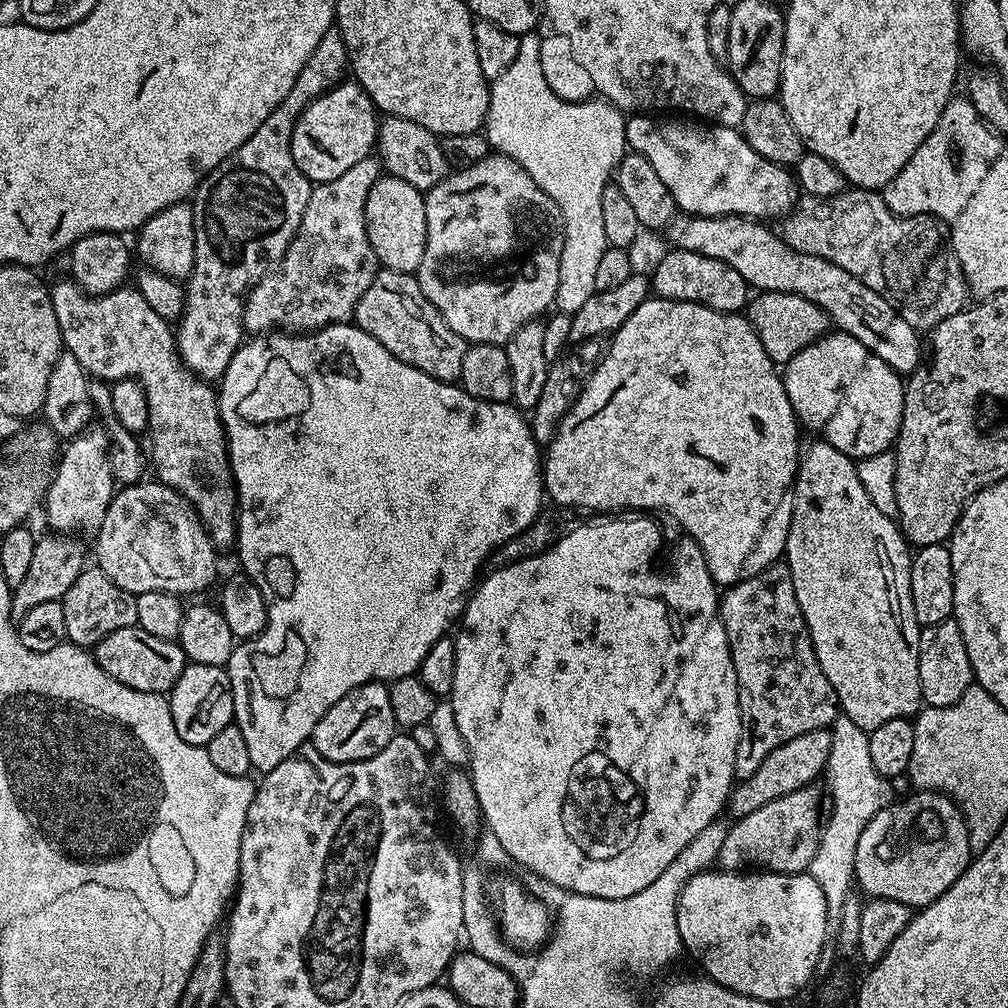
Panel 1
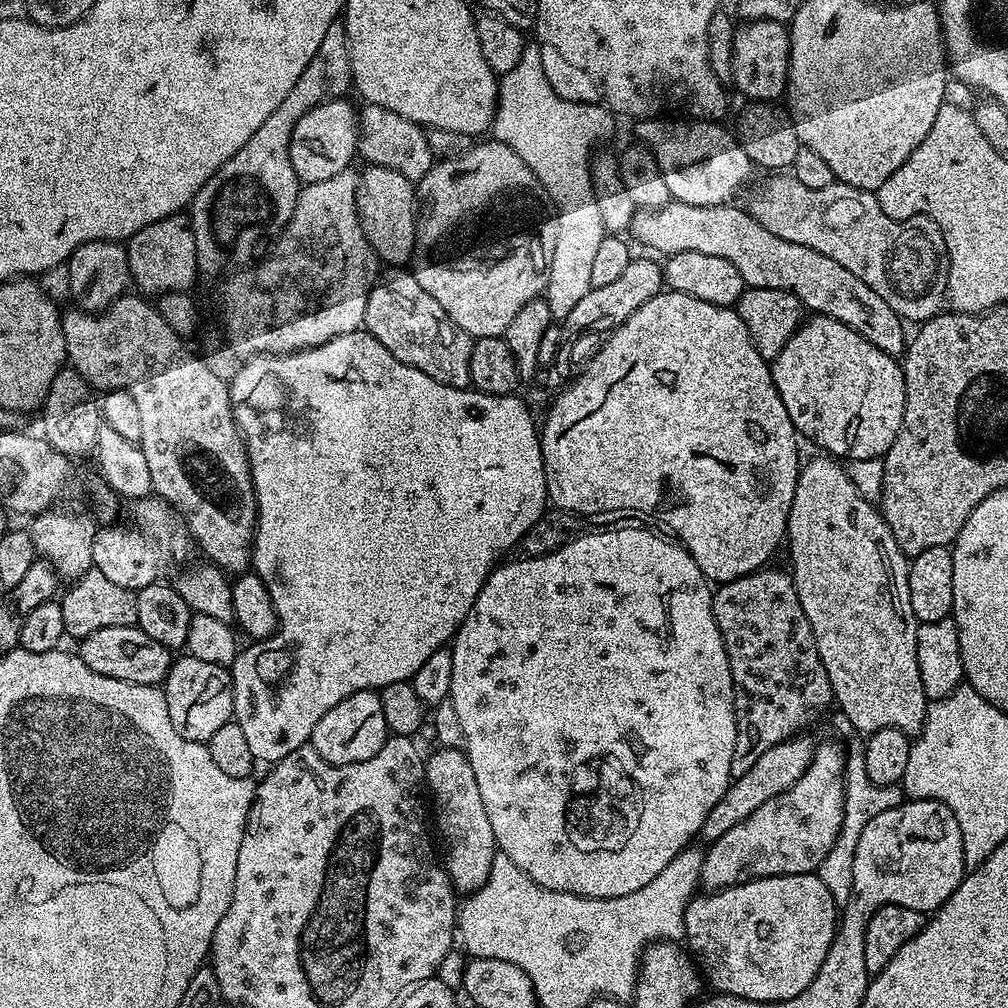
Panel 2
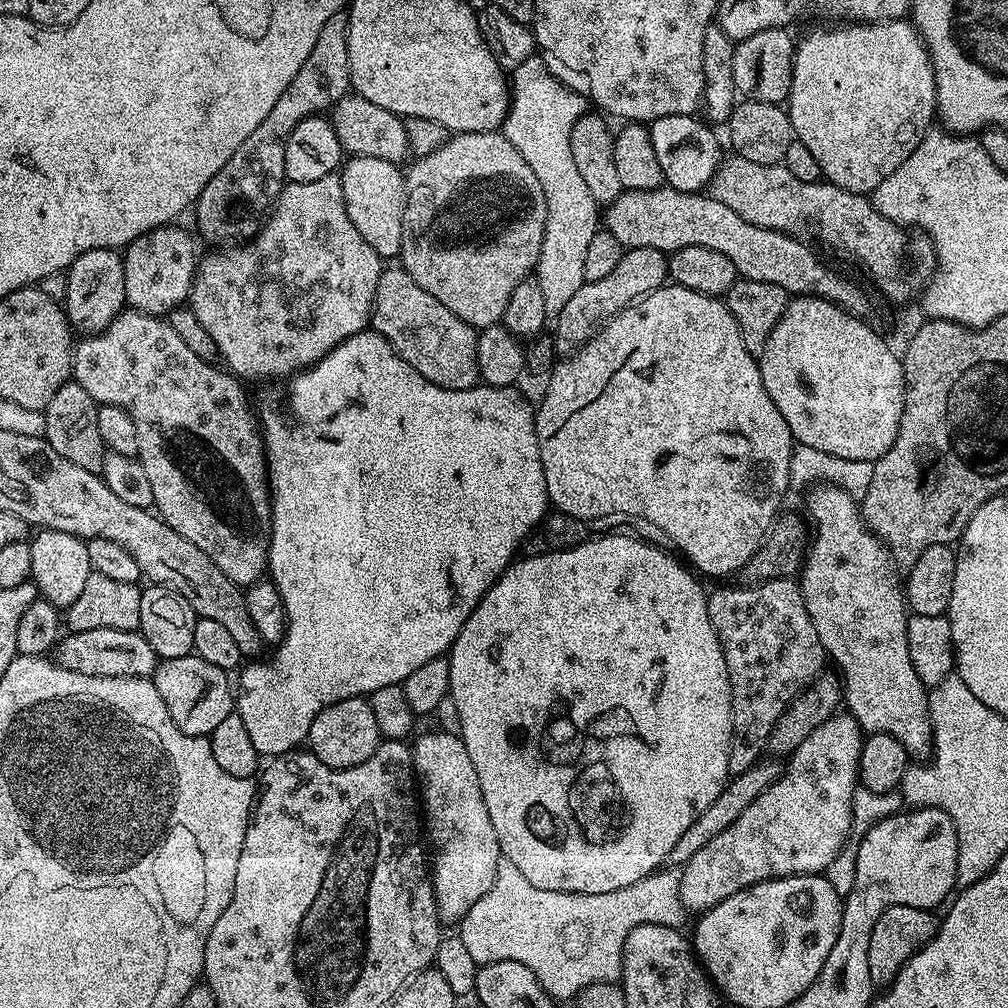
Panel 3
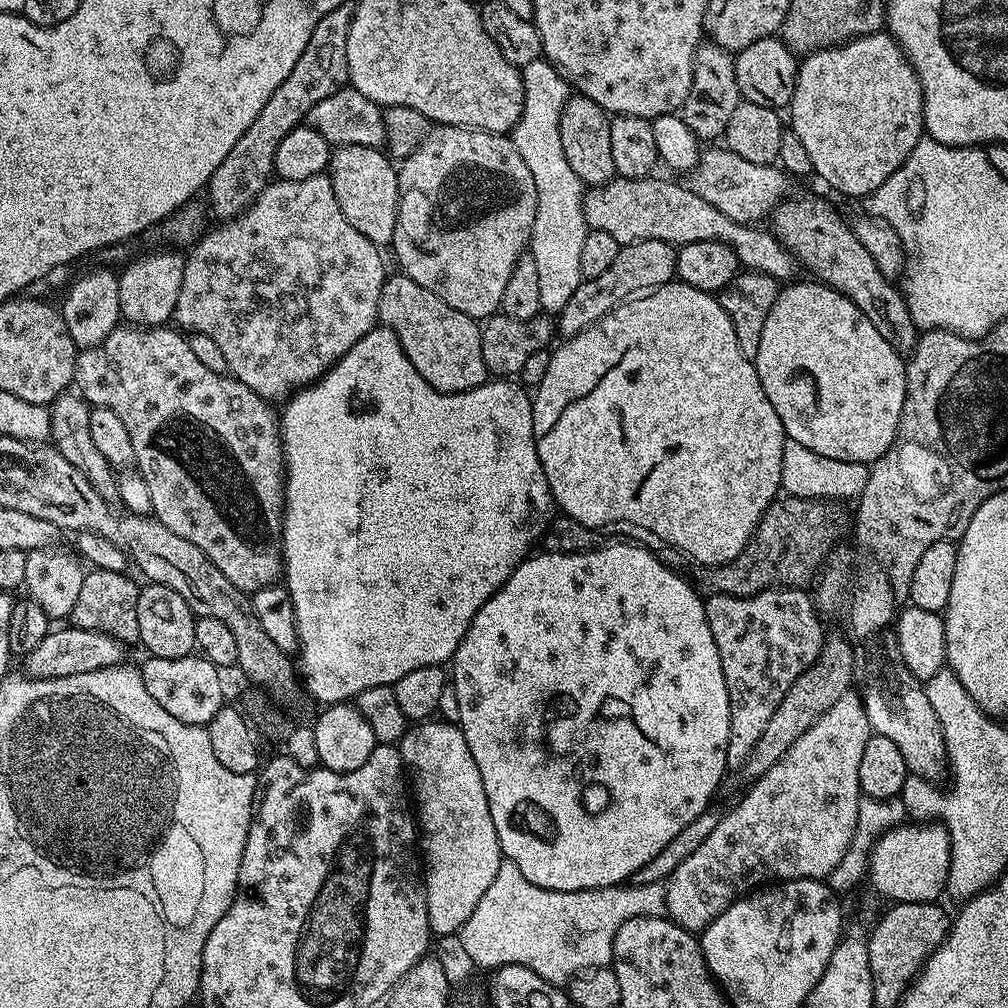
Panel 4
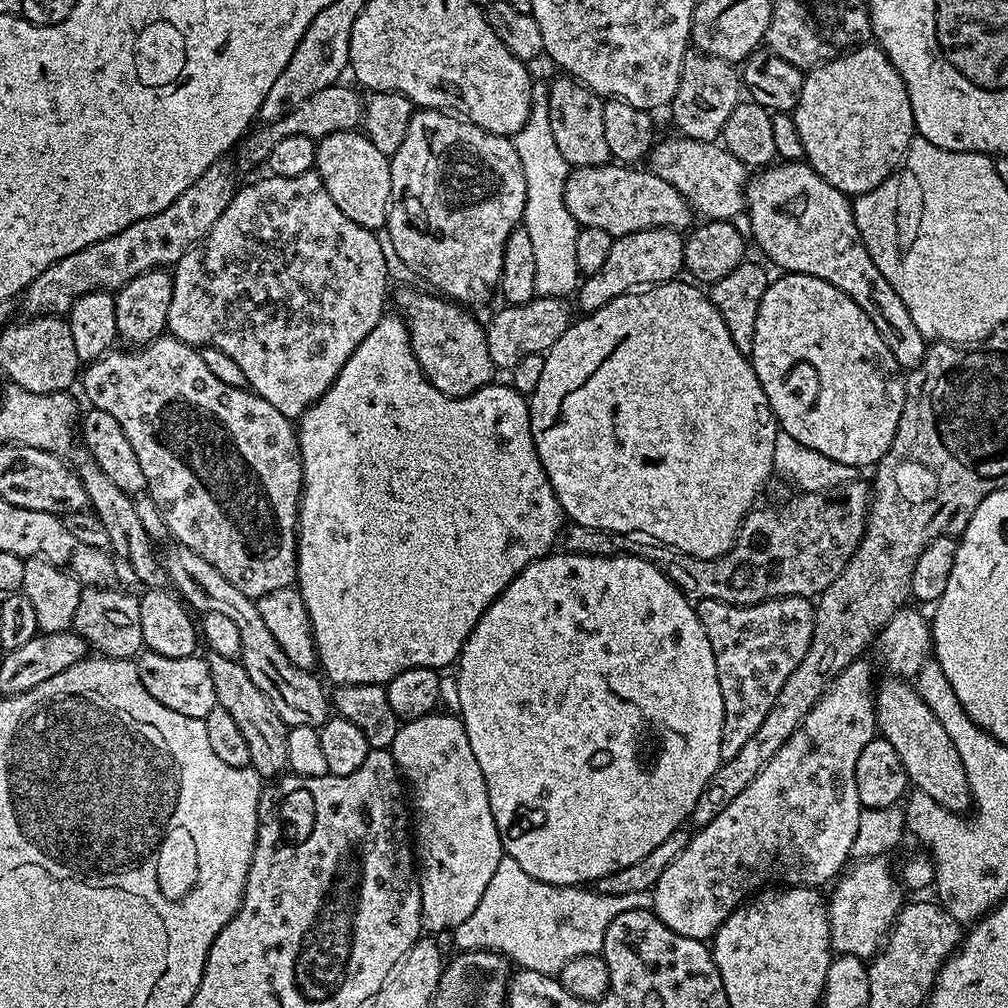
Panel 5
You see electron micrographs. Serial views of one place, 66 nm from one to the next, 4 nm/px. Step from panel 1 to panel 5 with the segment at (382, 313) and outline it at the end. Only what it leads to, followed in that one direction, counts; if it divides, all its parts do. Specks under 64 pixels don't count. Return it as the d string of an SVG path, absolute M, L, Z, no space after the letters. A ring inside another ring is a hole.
M404 288L396 296L399 315L408 327L414 358L418 358L426 379L442 394L472 396L494 380L494 365L485 325L479 324L468 313L471 311L465 310L459 303L428 292Z

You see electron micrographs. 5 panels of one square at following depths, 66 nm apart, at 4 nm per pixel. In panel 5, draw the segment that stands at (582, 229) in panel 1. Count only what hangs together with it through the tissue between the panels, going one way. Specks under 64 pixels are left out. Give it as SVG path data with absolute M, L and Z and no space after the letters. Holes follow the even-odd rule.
M533 87L530 118L526 126L516 132L514 143L518 150L518 162L522 162L522 170L526 174L526 206L522 226L530 234L530 242L534 245L536 296L571 297L571 292L573 295L577 291L582 280L577 257L581 227L564 201L570 166L554 143L554 130L550 130L547 87Z

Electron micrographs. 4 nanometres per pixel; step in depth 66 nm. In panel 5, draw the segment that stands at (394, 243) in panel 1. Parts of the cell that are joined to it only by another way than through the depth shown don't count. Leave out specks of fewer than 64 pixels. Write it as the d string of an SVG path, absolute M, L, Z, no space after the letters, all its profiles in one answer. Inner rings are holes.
M363 131L335 132L324 136L316 145L316 166L314 171L322 178L326 194L334 198L334 206L354 218L358 226L380 230L388 223L390 194L389 157L370 142Z

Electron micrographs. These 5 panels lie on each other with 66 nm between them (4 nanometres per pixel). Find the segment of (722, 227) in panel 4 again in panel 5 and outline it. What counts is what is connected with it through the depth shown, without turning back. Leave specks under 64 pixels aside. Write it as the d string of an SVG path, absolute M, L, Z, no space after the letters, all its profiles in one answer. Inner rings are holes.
M619 162L572 168L568 173L564 201L581 228L606 230L613 238L641 232L647 228L688 230L694 224L692 207L688 205L686 198L682 198L682 194L678 194L678 190L674 190L674 186L670 186L670 182L666 182L666 178L658 178L651 170L645 170L643 167L625 166Z

